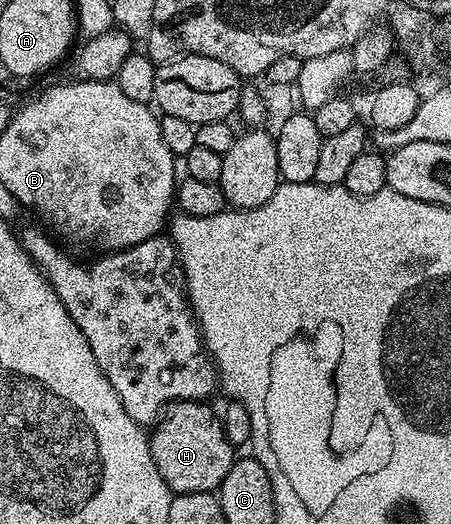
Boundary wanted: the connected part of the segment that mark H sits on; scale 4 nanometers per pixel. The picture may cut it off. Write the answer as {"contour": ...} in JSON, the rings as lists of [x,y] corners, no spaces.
{"contour":[[[175,400],[164,409],[151,429],[148,445],[158,466],[158,474],[173,494],[181,492],[210,492],[219,489],[222,478],[230,474],[234,445],[226,438],[217,409],[199,400]]]}

